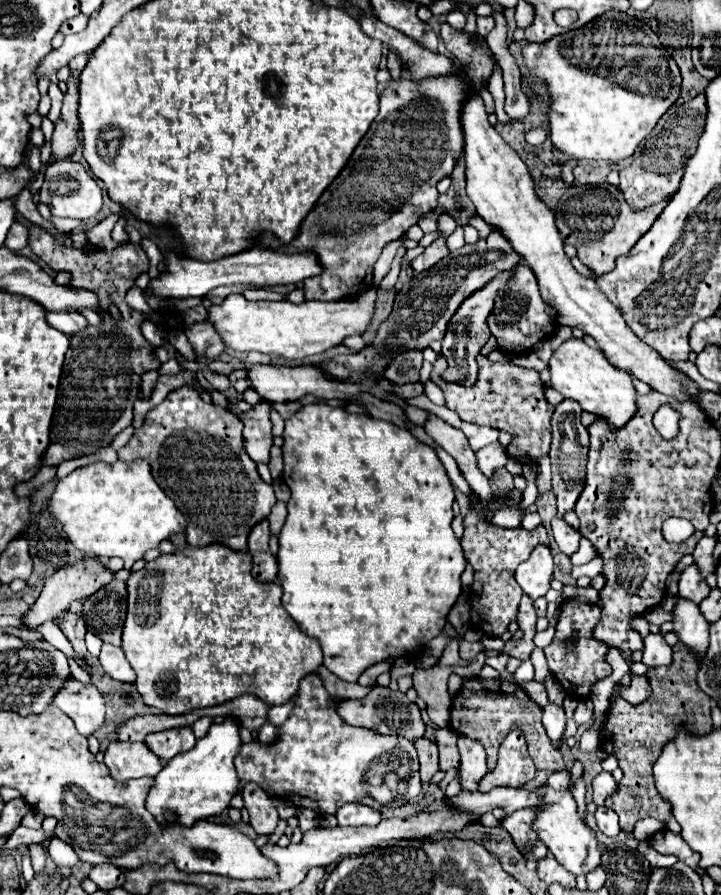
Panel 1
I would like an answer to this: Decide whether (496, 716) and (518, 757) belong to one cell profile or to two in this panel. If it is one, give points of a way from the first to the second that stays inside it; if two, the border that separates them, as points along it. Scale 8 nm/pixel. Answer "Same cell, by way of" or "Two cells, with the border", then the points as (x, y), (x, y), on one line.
Two cells, with the border (489, 770), (496, 768), (500, 745), (504, 737), (513, 728), (523, 731), (530, 757), (537, 770)

